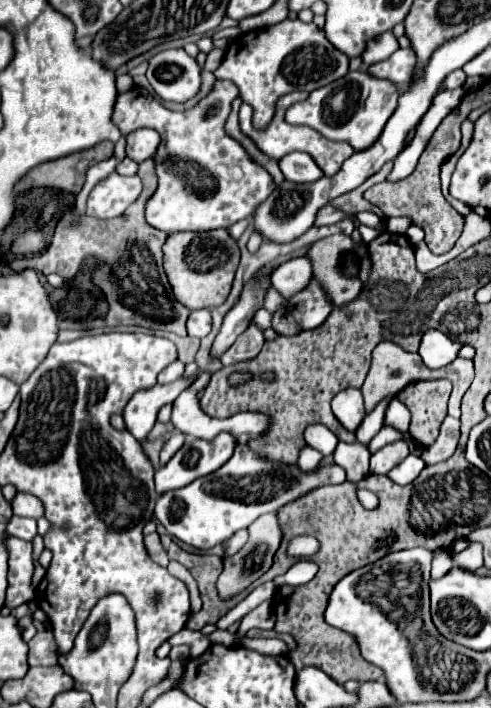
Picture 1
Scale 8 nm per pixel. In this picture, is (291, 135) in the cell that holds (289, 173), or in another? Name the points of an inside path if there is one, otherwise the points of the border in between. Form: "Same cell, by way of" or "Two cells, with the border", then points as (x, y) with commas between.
Two cells, with the border (279, 161), (287, 153), (295, 151), (307, 152), (324, 171), (325, 175)

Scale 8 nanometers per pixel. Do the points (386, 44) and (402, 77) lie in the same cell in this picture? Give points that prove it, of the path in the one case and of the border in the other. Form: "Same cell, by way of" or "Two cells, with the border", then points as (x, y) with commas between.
Two cells, with the border (365, 68), (371, 66), (372, 64), (383, 62), (384, 60), (386, 60), (386, 58), (389, 58), (394, 52), (396, 52), (396, 50), (399, 49)

